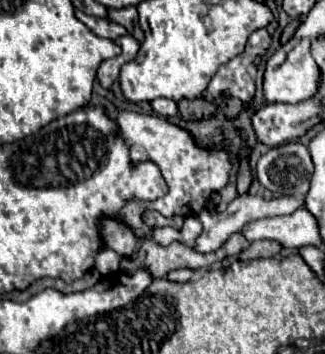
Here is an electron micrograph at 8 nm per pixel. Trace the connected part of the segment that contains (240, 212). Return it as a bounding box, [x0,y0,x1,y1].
[195,195,303,253]

